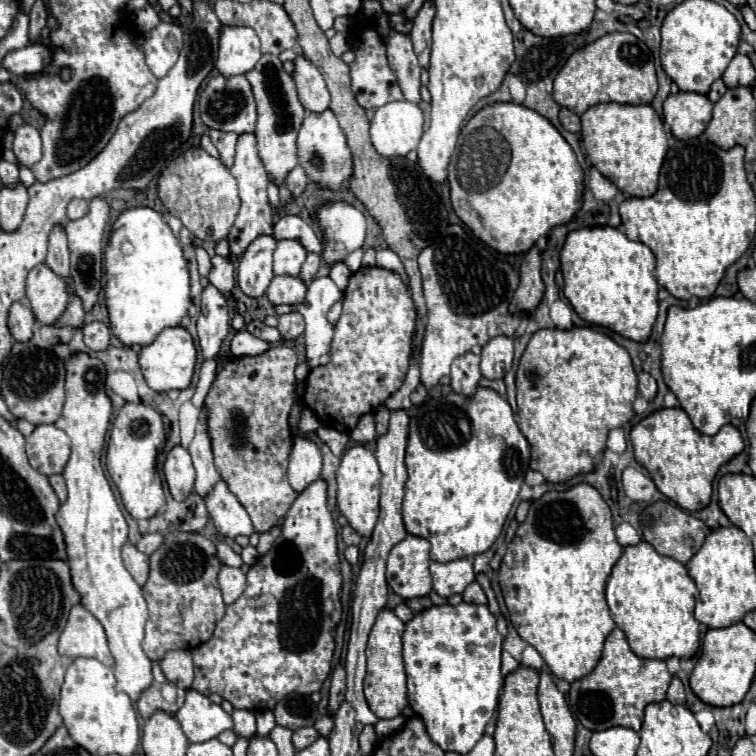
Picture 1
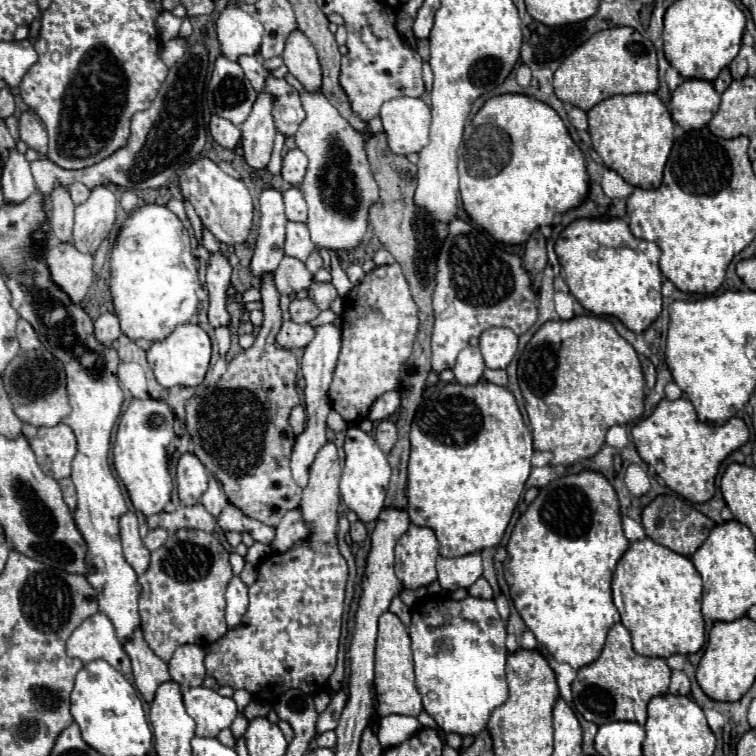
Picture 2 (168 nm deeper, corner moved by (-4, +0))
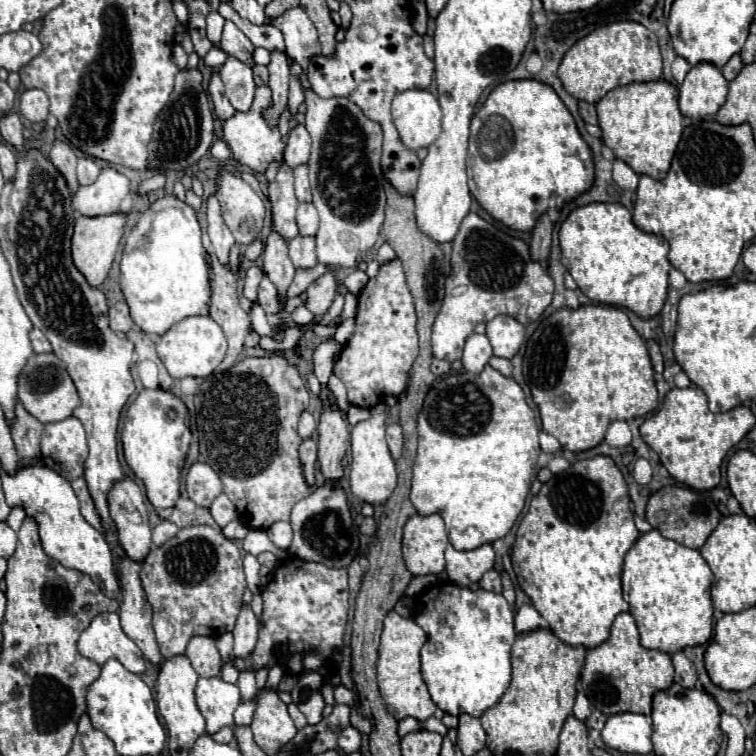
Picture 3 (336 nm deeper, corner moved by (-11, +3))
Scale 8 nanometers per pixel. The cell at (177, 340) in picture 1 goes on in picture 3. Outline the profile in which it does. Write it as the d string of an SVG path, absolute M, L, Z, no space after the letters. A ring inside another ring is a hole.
M187 317L179 321L161 337L161 343L157 345L157 355L173 379L209 377L215 371L215 367L223 361L225 351L225 335L211 317Z

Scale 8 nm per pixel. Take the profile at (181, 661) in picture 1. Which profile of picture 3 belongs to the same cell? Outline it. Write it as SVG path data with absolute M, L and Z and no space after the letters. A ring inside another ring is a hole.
M193 637L185 651L193 669L199 677L217 677L221 675L221 655L215 647L213 637Z

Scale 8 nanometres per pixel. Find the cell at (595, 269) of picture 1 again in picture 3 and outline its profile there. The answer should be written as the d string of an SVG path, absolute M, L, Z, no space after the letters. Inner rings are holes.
M589 203L585 207L573 209L569 217L561 223L559 241L561 241L561 263L569 269L577 287L591 301L629 309L641 319L651 319L663 309L669 287L667 275L671 269L671 263L667 259L669 243L659 235L651 235L637 229L631 219L631 213L621 203Z

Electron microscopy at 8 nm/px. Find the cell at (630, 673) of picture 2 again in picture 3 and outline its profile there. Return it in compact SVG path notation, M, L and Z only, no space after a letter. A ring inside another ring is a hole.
M619 613L611 627L611 637L587 651L581 671L581 687L595 709L611 717L617 713L641 713L651 715L651 701L657 691L673 685L673 663L663 651L651 651L641 647L635 619L629 613Z

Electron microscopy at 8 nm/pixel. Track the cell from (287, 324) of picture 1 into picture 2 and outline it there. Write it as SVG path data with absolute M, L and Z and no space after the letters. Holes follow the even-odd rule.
M294 298L292 304L290 304L290 314L292 314L292 320L298 322L298 324L306 324L310 320L314 320L320 310L316 308L316 304L312 304L312 298Z

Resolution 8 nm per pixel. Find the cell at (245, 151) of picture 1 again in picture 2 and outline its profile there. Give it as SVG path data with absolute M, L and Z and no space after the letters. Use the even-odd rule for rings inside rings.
M260 92L248 120L242 124L242 142L244 142L244 158L250 166L262 170L266 168L272 146L274 146L274 118L272 118L272 94Z

